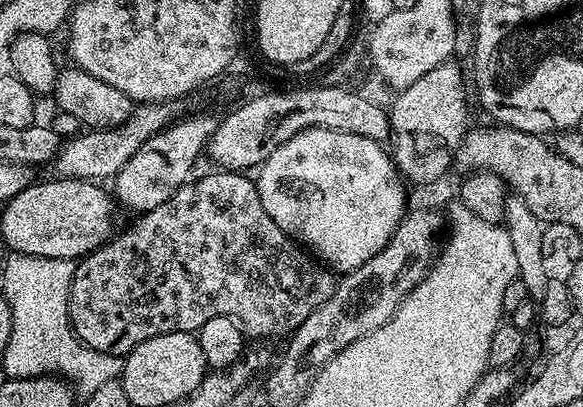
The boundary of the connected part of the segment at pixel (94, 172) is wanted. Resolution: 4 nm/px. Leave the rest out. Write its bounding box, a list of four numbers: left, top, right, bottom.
[52,102,175,184]

